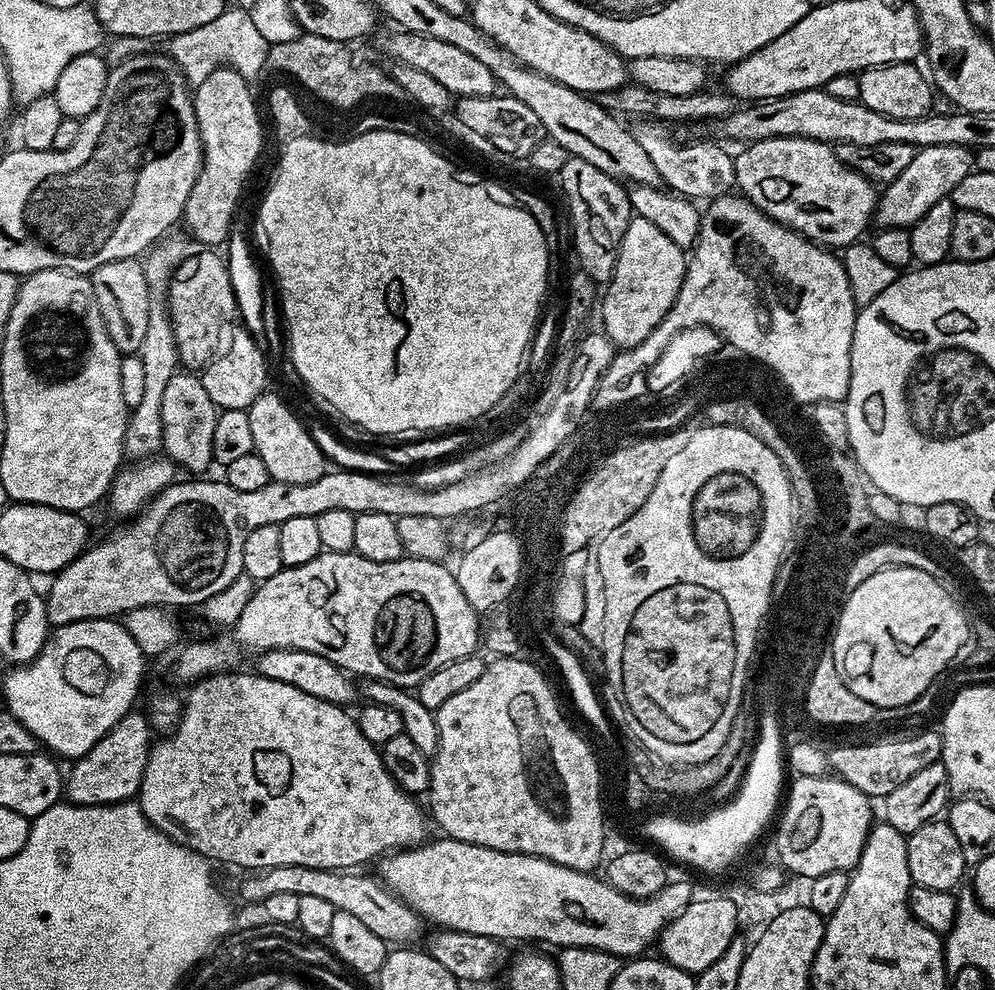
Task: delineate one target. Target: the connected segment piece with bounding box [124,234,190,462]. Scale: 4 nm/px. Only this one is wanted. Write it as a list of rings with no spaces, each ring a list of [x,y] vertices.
[[[172,234],[161,239],[142,260],[146,282],[152,295],[152,305],[150,306],[150,326],[146,326],[146,338],[142,338],[142,346],[138,353],[144,367],[144,393],[138,406],[134,406],[129,411],[124,435],[124,455],[132,462],[159,456],[164,446],[162,442],[162,393],[165,392],[166,385],[170,383],[170,378],[176,375],[179,363],[172,320],[168,317],[166,307],[166,293],[168,285],[172,283],[172,275],[175,274],[176,268],[190,255],[189,241],[187,239],[184,241],[182,237],[176,235]]]

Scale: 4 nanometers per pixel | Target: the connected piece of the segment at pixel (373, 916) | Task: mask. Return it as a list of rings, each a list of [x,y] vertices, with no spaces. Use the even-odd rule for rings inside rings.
[[[278,866],[266,868],[255,874],[248,874],[240,884],[240,896],[248,904],[263,905],[270,894],[310,894],[330,902],[338,912],[354,914],[372,933],[378,934],[392,946],[404,946],[416,942],[420,931],[426,927],[425,921],[409,906],[401,896],[395,896],[383,880],[375,875],[363,876],[360,870],[339,868],[311,868],[310,866]]]

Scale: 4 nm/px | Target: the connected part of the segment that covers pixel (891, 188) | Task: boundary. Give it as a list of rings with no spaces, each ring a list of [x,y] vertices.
[[[930,146],[919,149],[914,162],[910,162],[910,166],[906,166],[906,170],[902,170],[902,174],[898,174],[898,178],[883,185],[876,201],[875,223],[880,228],[911,229],[912,225],[918,222],[918,218],[922,218],[922,214],[926,214],[926,210],[930,210],[930,206],[934,206],[934,202],[949,199],[954,186],[958,186],[958,182],[962,182],[962,178],[966,178],[966,174],[973,171],[973,168],[973,153],[962,146]]]

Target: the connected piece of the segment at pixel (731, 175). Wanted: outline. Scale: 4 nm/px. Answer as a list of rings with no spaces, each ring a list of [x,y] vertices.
[[[636,122],[631,125],[638,146],[646,150],[654,170],[658,170],[661,181],[671,191],[687,196],[693,202],[711,202],[719,196],[729,195],[736,188],[736,161],[733,153],[727,152],[712,140],[692,140],[689,144],[679,144],[668,137],[668,132],[660,122]]]

